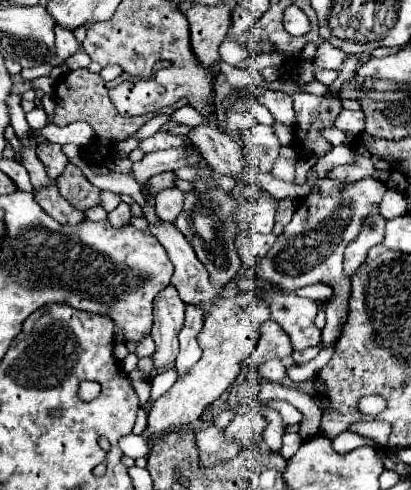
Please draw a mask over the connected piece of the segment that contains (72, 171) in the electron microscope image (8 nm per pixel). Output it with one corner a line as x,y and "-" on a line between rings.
68,164
62,176
56,178
58,192
78,210
86,210
100,204
100,190
88,182
88,178
74,164

